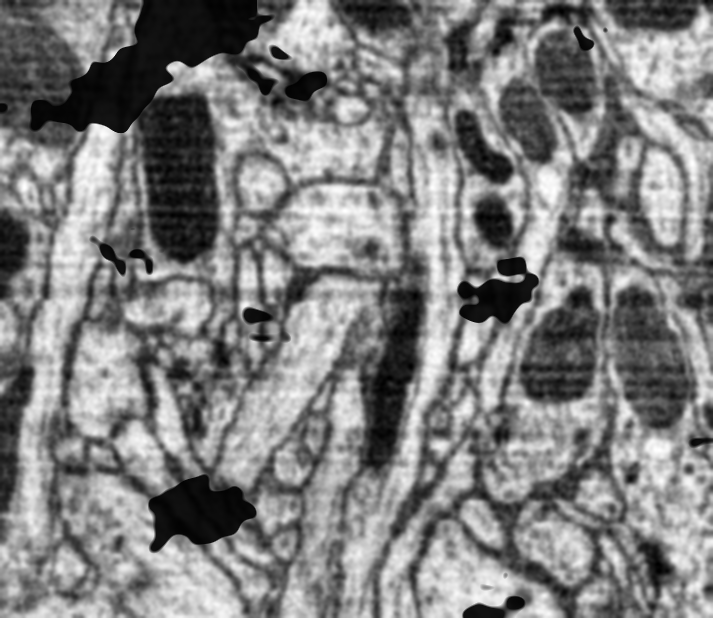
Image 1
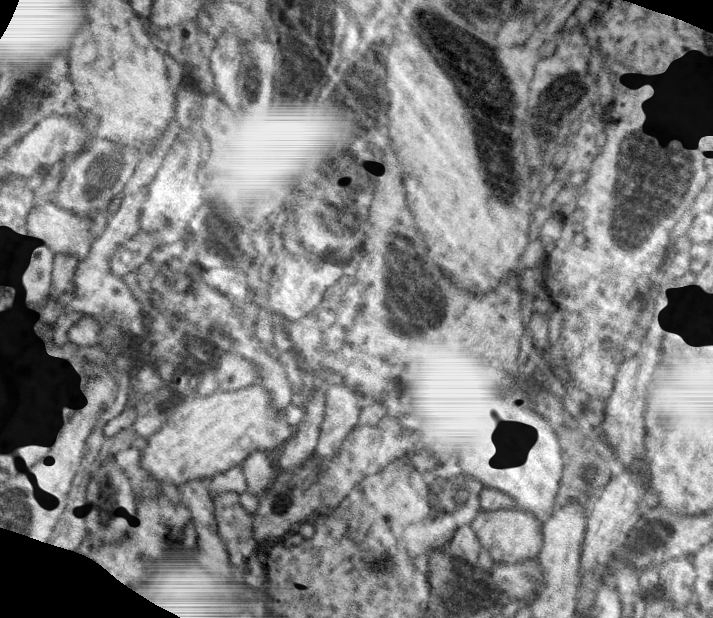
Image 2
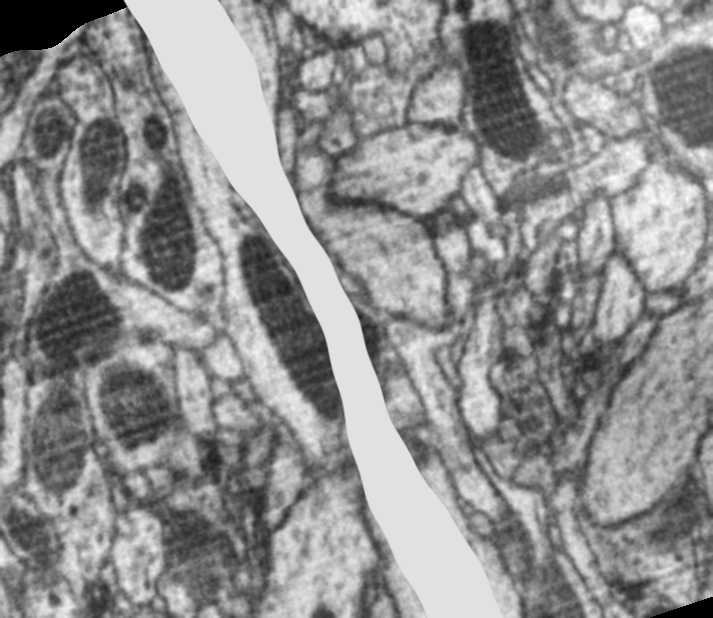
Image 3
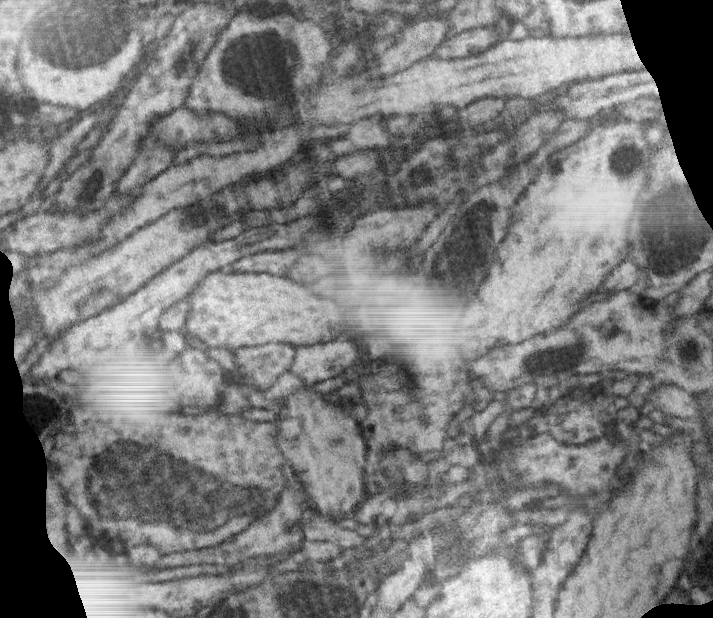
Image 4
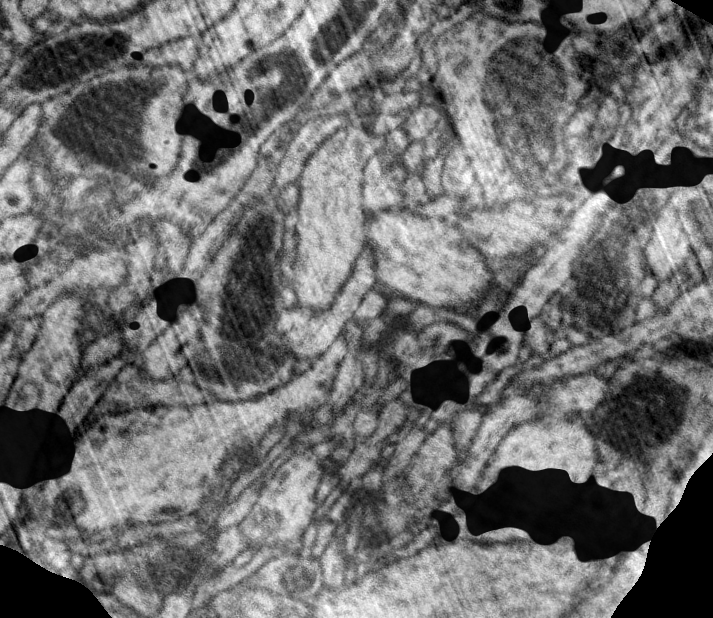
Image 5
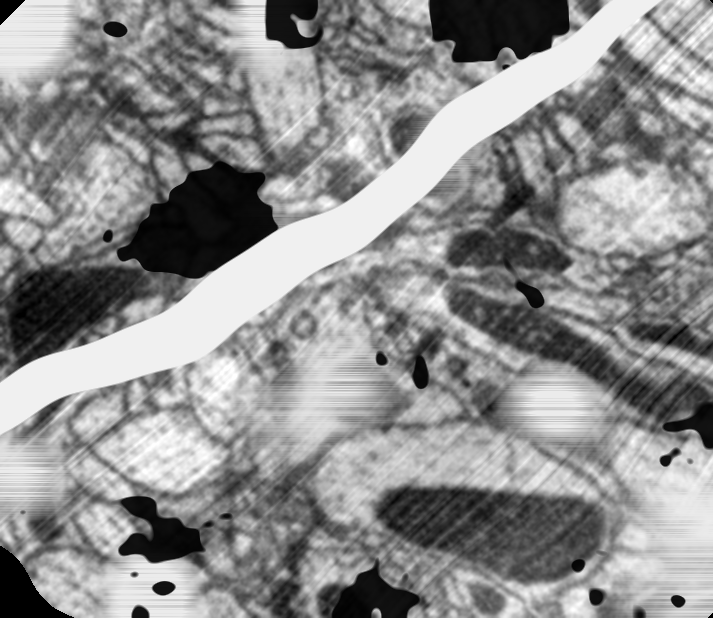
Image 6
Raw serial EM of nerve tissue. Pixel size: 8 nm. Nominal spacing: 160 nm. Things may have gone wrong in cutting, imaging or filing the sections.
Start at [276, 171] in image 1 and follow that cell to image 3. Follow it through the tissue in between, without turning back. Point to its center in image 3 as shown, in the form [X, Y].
[436, 102]

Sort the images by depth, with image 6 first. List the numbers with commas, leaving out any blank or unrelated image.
6, 2, 4, 5, 3, 1

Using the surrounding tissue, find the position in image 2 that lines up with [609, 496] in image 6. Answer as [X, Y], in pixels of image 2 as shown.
[409, 28]

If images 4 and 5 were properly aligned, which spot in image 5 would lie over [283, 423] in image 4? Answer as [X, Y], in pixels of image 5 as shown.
[432, 231]

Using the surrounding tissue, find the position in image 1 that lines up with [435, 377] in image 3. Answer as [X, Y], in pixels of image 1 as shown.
[318, 435]

